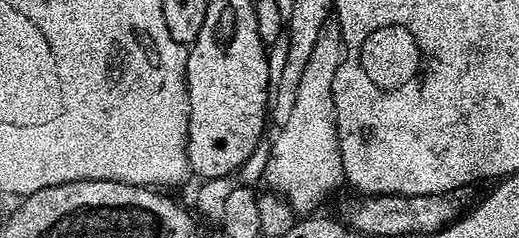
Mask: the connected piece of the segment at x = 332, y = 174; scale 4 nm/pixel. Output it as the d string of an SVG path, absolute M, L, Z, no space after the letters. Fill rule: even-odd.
M329 16L326 24L322 24L322 33L314 43L310 60L299 67L300 79L296 82L292 107L289 108L288 115L268 150L268 159L264 162L264 182L268 185L265 187L271 193L285 198L290 208L300 216L319 211L316 209L344 182L332 87L334 76L338 76L343 48L344 37L340 31L340 22L335 16Z

